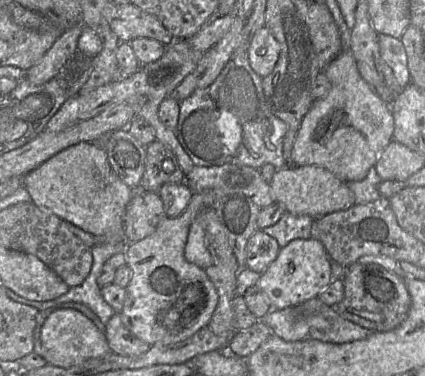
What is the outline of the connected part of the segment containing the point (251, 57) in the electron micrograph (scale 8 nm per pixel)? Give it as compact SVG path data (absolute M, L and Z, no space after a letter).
M263 27L252 38L247 60L252 69L263 78L273 71L279 52L278 41L267 27Z

